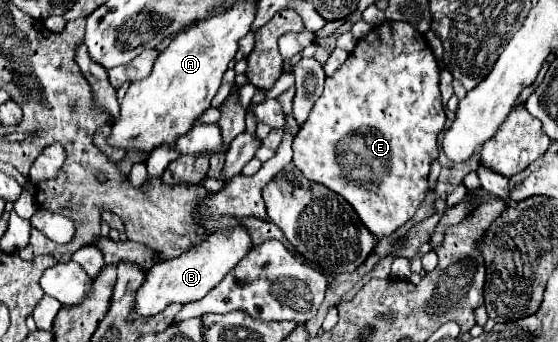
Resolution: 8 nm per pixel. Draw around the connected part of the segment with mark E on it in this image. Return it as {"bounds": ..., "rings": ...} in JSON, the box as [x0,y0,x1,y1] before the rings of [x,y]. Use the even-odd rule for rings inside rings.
{"bounds":[293,23,445,237],"rings":[[[385,23],[381,27],[375,27],[365,39],[357,41],[355,51],[349,55],[349,59],[343,63],[343,67],[339,67],[335,71],[333,77],[325,79],[325,89],[321,93],[321,97],[315,101],[311,115],[305,123],[305,127],[299,129],[299,133],[293,139],[293,163],[297,165],[297,169],[315,183],[321,183],[325,187],[329,187],[331,191],[339,193],[359,215],[361,223],[377,237],[387,237],[393,231],[397,231],[399,227],[403,227],[417,211],[417,207],[423,203],[425,193],[429,189],[427,185],[427,177],[429,177],[429,169],[431,163],[439,157],[439,147],[437,147],[437,137],[445,127],[445,111],[441,107],[441,93],[439,93],[439,69],[437,69],[437,61],[435,55],[431,51],[431,47],[427,45],[427,41],[423,39],[423,35],[419,31],[413,31],[413,27],[409,27],[409,23]]]}

